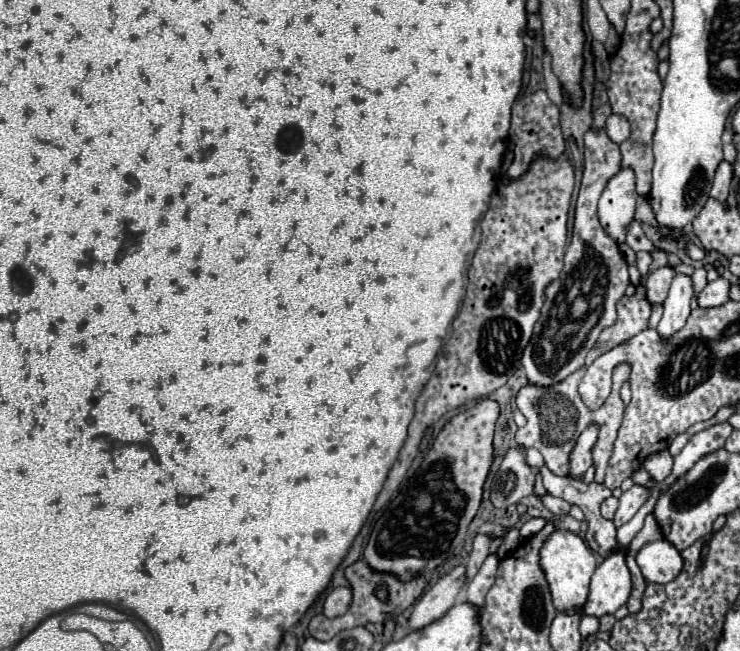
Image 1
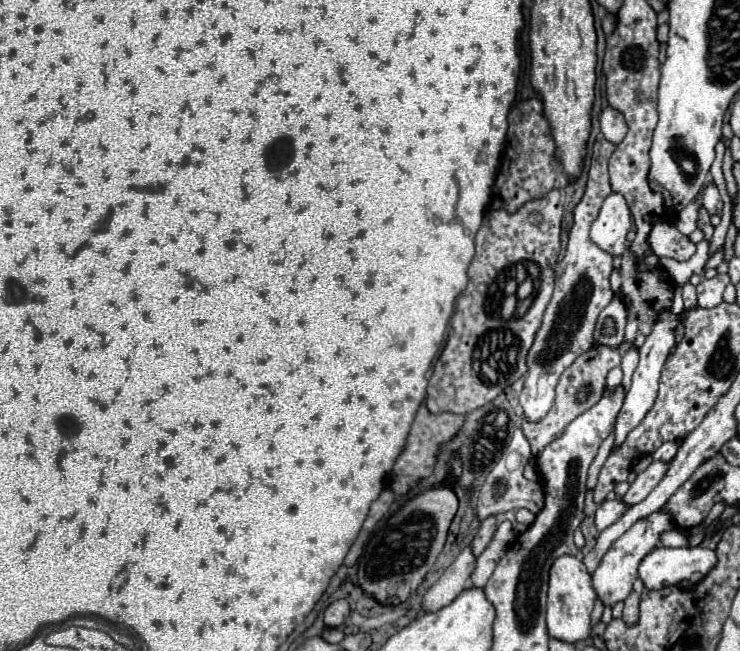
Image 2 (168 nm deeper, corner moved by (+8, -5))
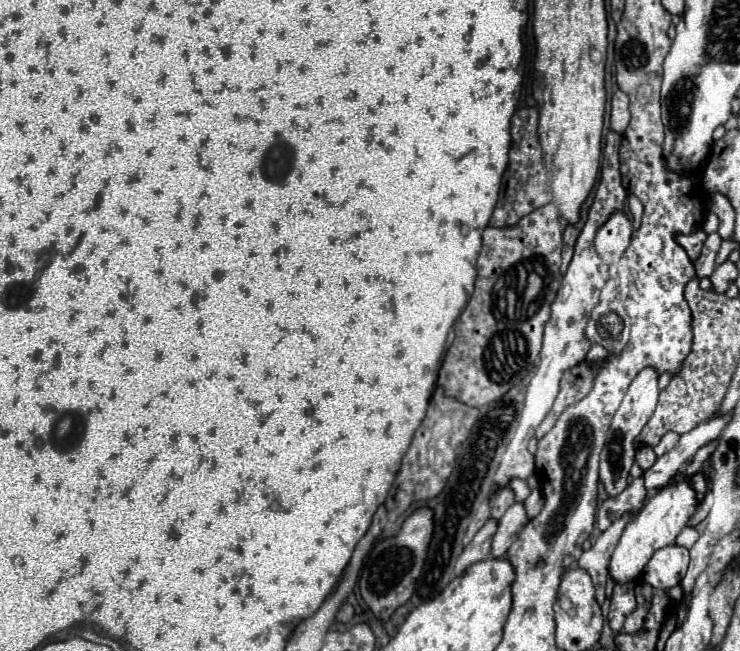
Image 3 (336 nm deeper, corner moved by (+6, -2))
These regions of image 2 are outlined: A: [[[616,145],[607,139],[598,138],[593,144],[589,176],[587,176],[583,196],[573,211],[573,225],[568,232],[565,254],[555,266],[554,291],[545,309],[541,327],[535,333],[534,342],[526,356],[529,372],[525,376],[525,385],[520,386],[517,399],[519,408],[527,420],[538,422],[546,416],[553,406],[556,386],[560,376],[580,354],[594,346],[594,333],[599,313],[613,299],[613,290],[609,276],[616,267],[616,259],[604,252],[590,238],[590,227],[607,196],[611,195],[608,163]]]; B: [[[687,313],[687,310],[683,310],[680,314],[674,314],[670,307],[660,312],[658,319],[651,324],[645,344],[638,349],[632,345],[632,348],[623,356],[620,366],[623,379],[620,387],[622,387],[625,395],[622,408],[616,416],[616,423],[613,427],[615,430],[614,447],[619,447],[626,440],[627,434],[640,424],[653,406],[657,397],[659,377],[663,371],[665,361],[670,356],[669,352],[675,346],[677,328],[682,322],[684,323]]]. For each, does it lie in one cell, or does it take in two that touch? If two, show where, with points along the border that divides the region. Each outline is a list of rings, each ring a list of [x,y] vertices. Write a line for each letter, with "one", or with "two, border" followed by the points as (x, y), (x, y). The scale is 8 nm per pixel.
A: one
B: two, border (638, 349), (638, 362), (632, 373), (630, 387), (626, 393)

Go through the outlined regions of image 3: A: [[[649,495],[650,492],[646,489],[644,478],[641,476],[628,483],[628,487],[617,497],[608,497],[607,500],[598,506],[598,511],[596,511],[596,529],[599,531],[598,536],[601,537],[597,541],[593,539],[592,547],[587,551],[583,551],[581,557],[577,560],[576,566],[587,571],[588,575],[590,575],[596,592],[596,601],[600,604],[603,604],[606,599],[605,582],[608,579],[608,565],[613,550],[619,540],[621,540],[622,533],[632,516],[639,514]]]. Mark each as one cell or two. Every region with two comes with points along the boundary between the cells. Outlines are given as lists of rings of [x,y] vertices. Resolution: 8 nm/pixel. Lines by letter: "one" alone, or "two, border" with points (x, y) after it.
A: two, border (631, 516), (628, 513), (623, 514), (606, 529), (599, 532)

